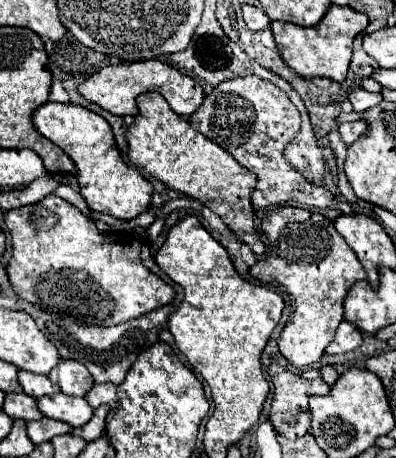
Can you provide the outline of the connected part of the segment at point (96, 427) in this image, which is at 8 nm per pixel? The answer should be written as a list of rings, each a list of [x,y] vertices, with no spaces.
[[[100,405],[96,411],[94,411],[94,417],[82,425],[82,427],[76,427],[72,433],[82,437],[84,441],[92,441],[92,439],[98,439],[104,435],[104,427],[106,427],[106,415],[108,415],[108,405]]]

